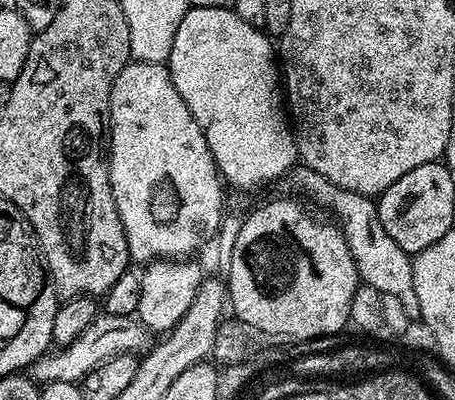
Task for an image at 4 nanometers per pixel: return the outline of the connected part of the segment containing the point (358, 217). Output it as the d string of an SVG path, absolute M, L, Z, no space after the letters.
M305 167L295 168L292 177L302 184L302 189L308 196L314 197L316 204L330 205L331 211L335 213L333 216L352 251L352 259L358 268L359 278L365 284L376 287L376 291L380 291L385 296L400 299L409 318L419 318L420 305L416 298L416 287L412 287L414 263L411 254L396 247L396 239L392 239L388 231L384 231L384 223L380 223L378 218L377 204L371 198L360 195L356 191L348 191L333 185L328 179L324 179L324 175Z

